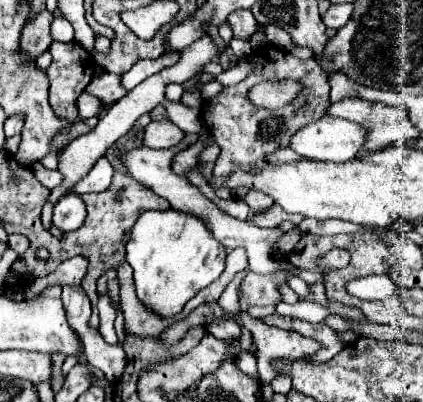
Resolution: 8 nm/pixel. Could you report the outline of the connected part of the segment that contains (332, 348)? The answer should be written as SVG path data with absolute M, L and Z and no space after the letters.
M272 314L268 318L264 318L266 324L270 326L280 326L284 330L294 330L302 336L308 336L308 338L314 338L322 344L322 350L318 350L318 354L314 354L312 358L306 358L308 362L312 364L322 364L322 362L328 362L332 360L346 344L340 340L338 332L328 328L326 324L310 324L310 322L302 322L298 318L290 318L290 316L278 316L278 314Z

